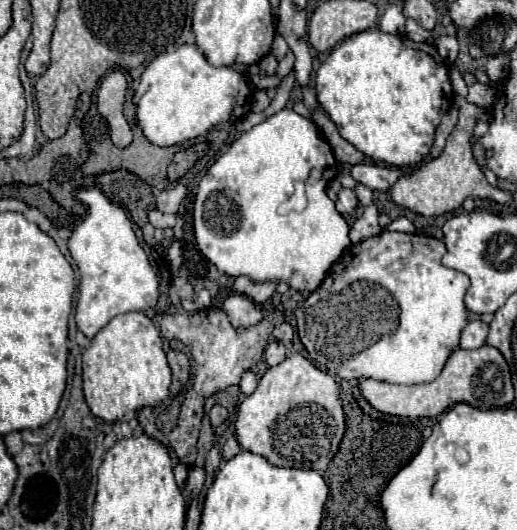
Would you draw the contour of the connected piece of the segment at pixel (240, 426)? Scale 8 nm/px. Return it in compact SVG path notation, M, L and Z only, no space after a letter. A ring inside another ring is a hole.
M290 355L280 365L270 367L260 377L256 391L242 399L234 427L240 447L266 457L270 465L324 473L344 435L338 385L302 355Z

